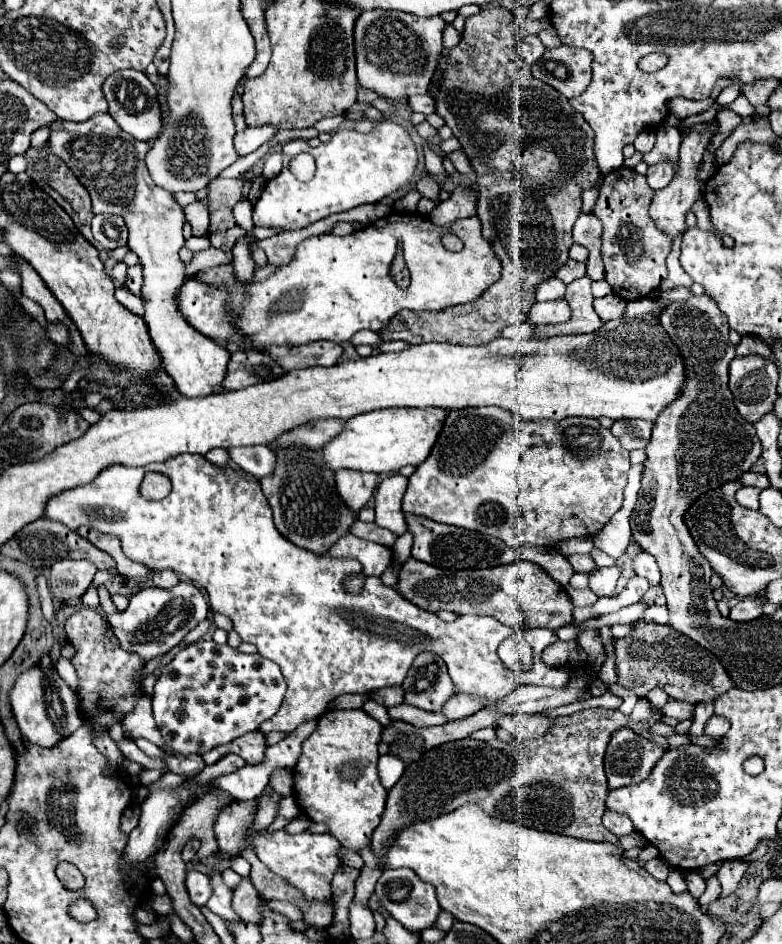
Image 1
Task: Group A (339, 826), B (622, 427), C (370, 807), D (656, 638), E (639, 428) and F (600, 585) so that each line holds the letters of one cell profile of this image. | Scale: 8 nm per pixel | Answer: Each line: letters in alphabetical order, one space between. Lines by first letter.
A C
B E
D
F

